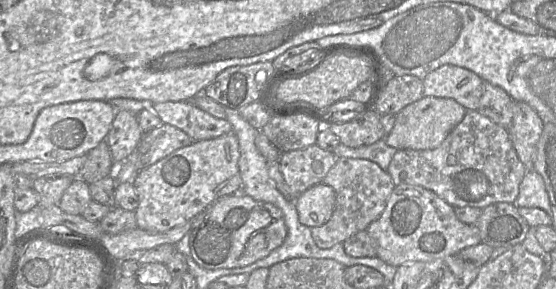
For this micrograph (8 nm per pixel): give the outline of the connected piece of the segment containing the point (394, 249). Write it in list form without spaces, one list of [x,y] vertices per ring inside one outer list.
[[[399,184],[394,187],[384,211],[379,218],[370,223],[366,230],[376,243],[377,257],[395,267],[406,263],[430,262],[457,255],[464,248],[481,242],[478,228],[461,222],[451,205],[431,190],[410,184]]]

